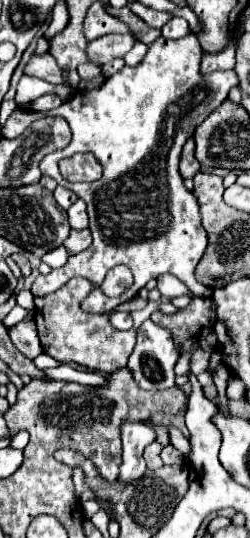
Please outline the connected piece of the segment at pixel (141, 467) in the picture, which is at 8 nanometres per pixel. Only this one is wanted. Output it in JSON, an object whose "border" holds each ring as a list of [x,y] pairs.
{"border":[[[122,424],[122,464],[120,464],[120,484],[132,484],[146,474],[144,448],[156,438],[148,424]]]}

